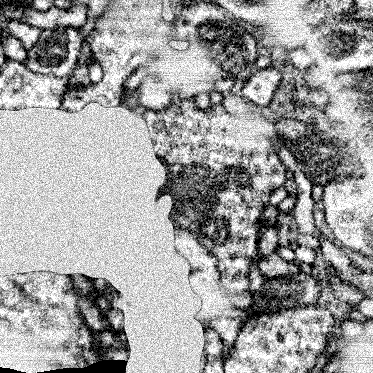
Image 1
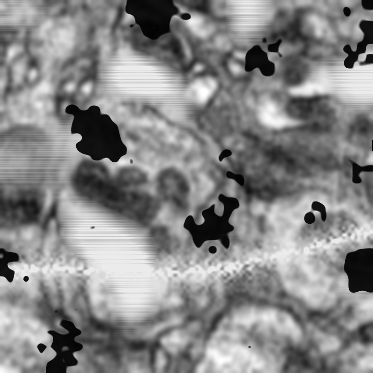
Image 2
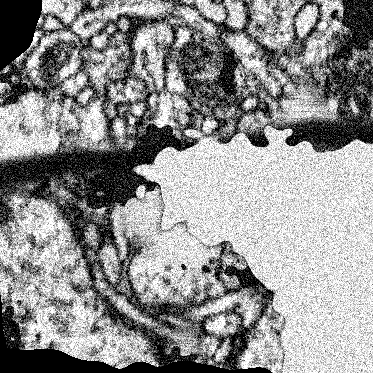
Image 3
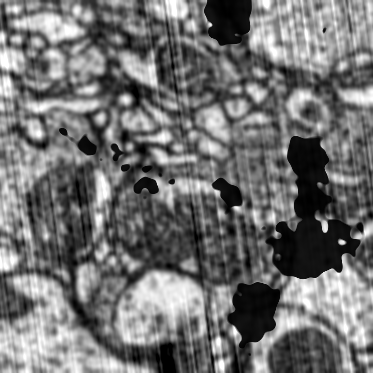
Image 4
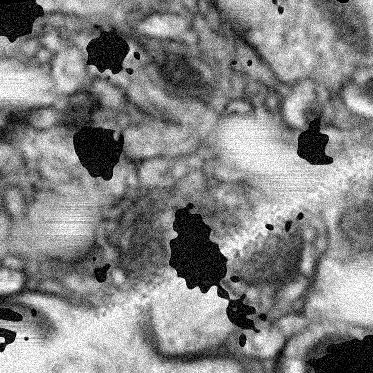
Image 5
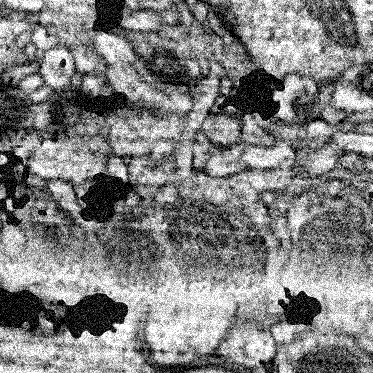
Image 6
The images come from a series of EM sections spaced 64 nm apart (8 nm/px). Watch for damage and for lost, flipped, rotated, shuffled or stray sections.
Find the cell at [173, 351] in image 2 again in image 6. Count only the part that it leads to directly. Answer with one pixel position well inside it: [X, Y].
[247, 344]

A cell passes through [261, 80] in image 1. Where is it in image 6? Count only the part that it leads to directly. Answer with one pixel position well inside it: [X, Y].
[223, 130]

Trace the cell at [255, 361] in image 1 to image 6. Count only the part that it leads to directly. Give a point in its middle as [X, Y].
[328, 372]

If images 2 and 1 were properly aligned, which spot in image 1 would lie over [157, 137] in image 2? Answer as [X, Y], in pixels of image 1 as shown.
[220, 133]

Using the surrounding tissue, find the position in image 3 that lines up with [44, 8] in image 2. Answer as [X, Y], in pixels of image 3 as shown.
[97, 26]

